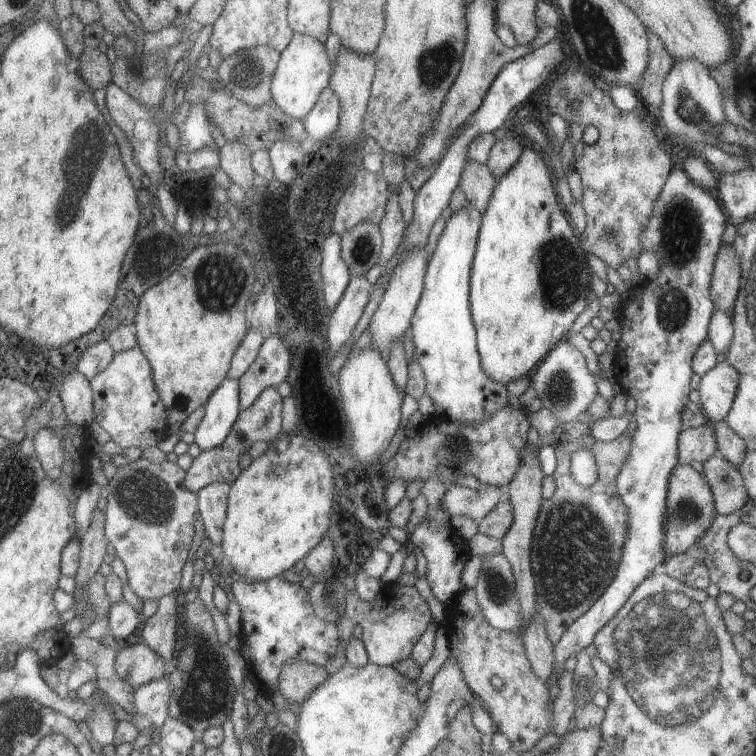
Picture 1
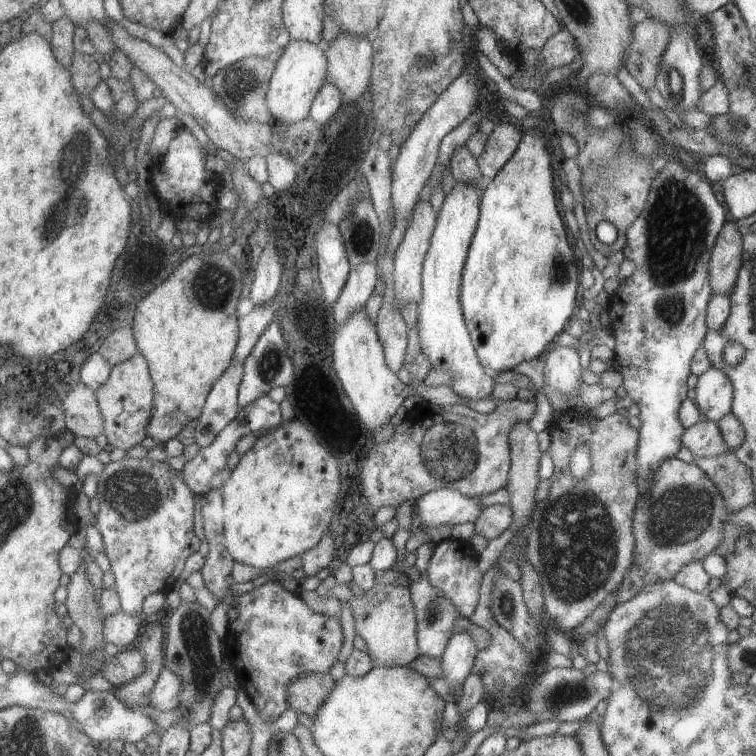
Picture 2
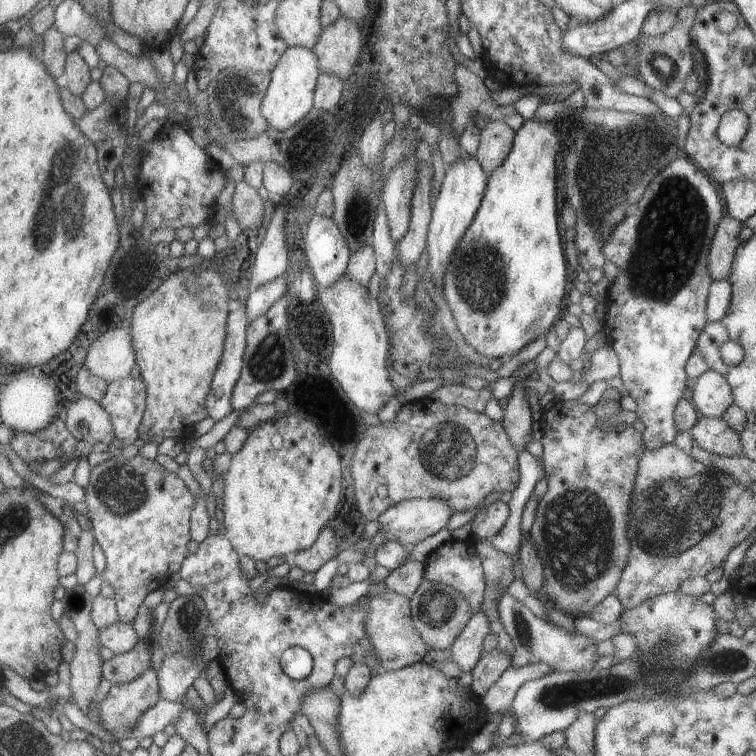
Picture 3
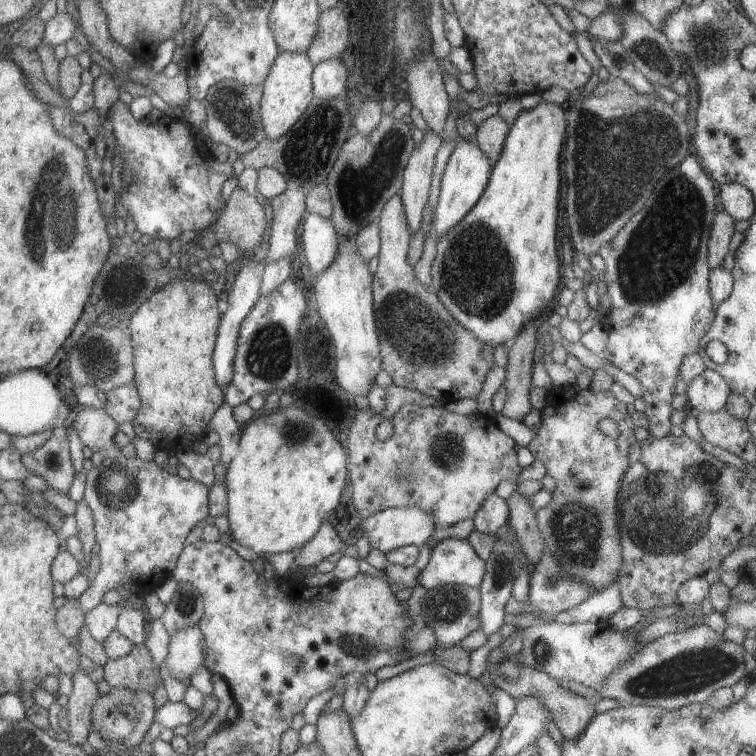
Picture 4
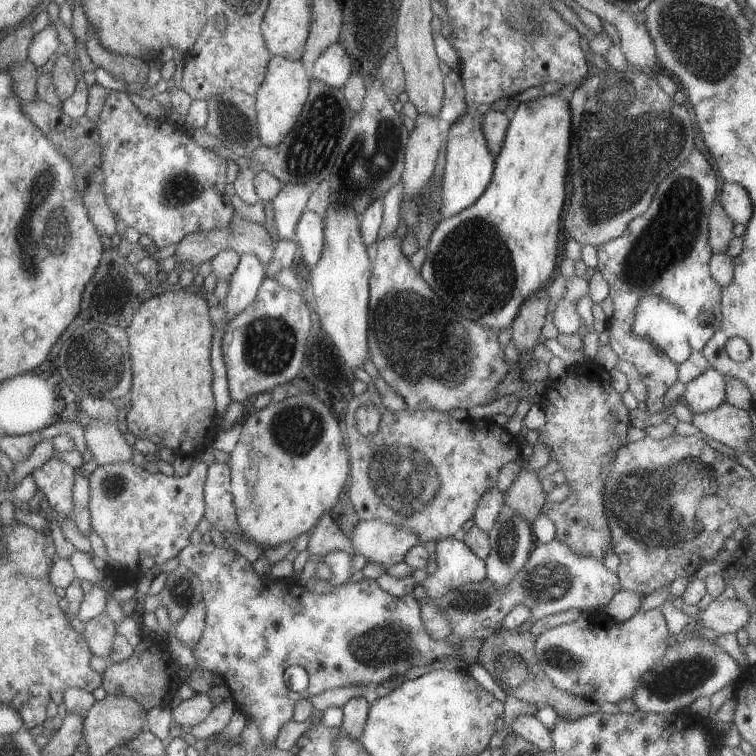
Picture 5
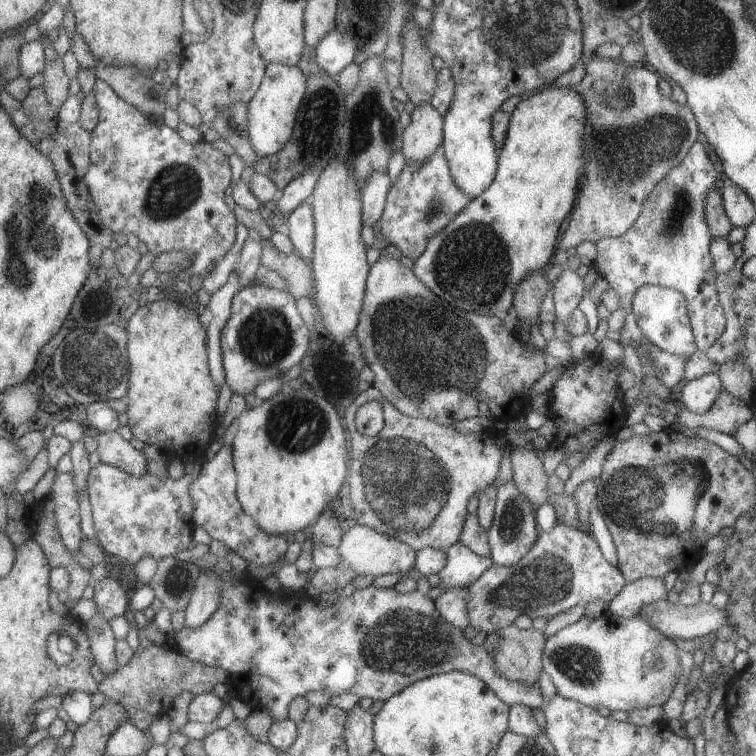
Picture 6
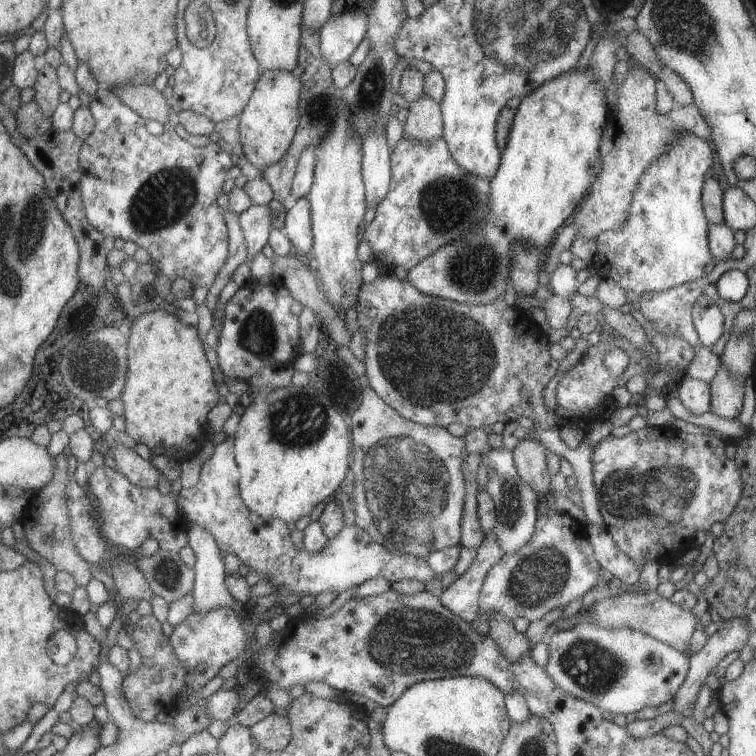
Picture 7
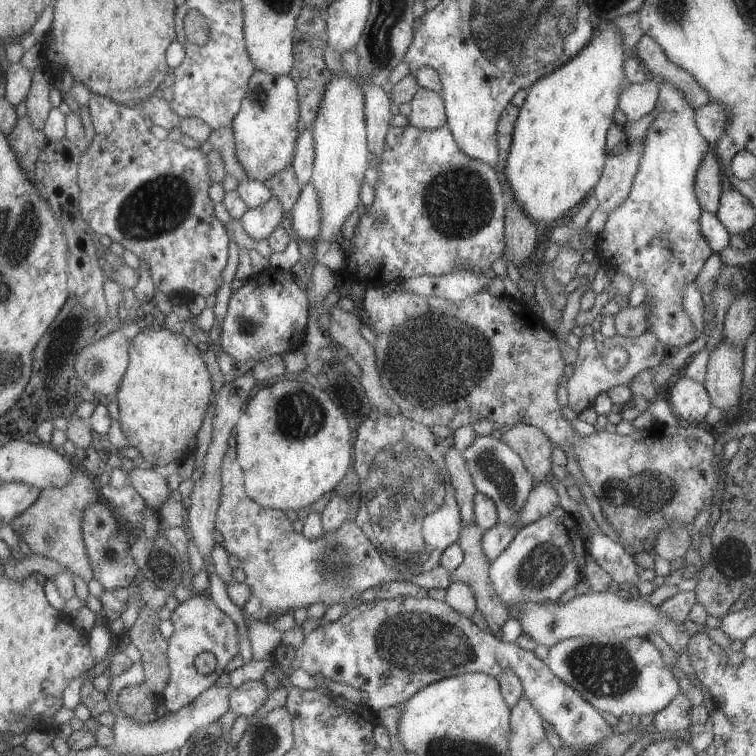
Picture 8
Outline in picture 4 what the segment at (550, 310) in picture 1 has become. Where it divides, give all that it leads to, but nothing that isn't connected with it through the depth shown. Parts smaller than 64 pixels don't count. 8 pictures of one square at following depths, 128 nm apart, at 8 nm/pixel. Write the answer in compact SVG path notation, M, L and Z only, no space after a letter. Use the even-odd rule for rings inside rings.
M544 100L539 101L533 108L522 110L513 124L509 127L509 132L505 137L505 142L495 164L492 165L489 182L477 199L477 202L466 212L461 220L458 220L449 230L436 238L436 253L430 268L430 288L435 296L441 300L441 304L449 310L451 316L477 340L495 346L506 343L509 344L516 337L517 332L526 325L527 321L537 320L539 316L545 317L555 303L558 292L559 280L559 258L557 248L555 248L555 222L557 222L557 206L559 206L559 158L561 158L561 146L563 146L563 136L566 136L565 107Z

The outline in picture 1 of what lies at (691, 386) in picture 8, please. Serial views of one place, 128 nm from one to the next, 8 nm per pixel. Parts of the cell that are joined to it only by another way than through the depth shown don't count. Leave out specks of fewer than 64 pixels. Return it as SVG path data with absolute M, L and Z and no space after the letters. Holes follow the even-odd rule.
M722 359L701 377L697 392L708 422L724 420L727 416L737 383L736 370Z

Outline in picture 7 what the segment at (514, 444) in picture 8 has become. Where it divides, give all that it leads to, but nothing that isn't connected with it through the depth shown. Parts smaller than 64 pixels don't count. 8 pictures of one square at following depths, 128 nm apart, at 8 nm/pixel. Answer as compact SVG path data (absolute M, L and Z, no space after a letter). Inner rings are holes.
M523 438L518 440L511 451L517 474L536 492L539 499L551 491L545 449L543 443L533 438Z

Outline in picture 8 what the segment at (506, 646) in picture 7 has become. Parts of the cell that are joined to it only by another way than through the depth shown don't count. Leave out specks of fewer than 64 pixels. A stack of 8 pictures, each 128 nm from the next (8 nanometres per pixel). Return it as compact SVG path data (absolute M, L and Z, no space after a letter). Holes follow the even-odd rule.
M463 523L460 526L460 535L456 543L461 547L463 558L461 564L450 572L450 579L452 581L459 581L465 583L472 589L476 610L479 611L488 626L488 630L495 636L498 635L499 627L510 617L506 606L501 602L497 596L496 590L492 586L492 582L488 576L488 560L483 554L481 546L482 531L473 523Z

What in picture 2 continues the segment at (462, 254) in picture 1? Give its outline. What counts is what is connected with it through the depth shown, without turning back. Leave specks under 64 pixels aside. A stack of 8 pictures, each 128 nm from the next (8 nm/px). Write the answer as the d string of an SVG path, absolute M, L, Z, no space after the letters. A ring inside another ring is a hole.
M455 181L436 214L433 232L422 262L422 297L417 303L418 342L430 368L450 372L451 390L461 398L479 400L493 390L494 381L483 372L475 354L458 301L460 276L479 216L482 188L473 183Z

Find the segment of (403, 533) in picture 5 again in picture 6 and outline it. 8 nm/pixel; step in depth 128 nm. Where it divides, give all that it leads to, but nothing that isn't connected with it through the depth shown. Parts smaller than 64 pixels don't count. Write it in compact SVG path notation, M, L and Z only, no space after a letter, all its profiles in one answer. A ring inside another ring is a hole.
M353 525L341 535L340 543L336 546L339 555L338 564L331 568L346 567L351 569L355 576L369 574L379 575L405 575L414 568L415 551L407 544L392 539L361 525Z

